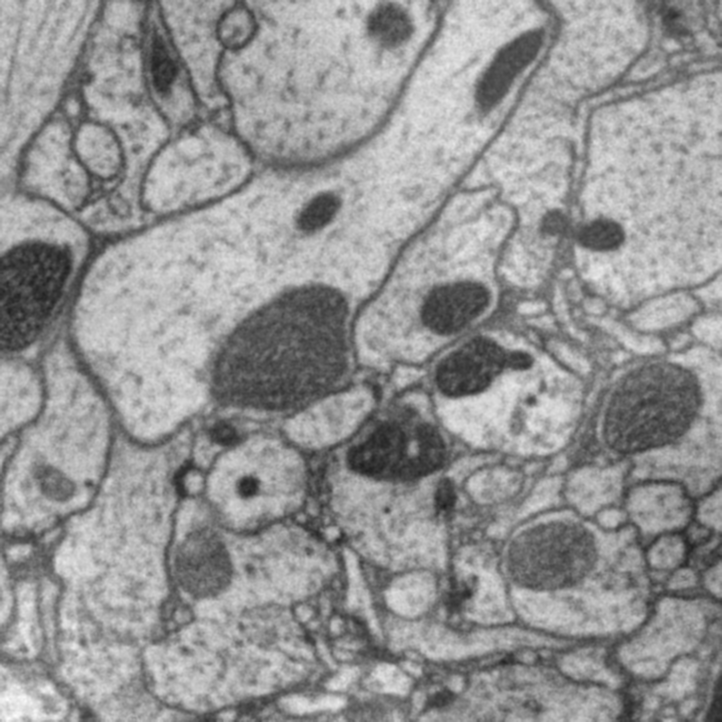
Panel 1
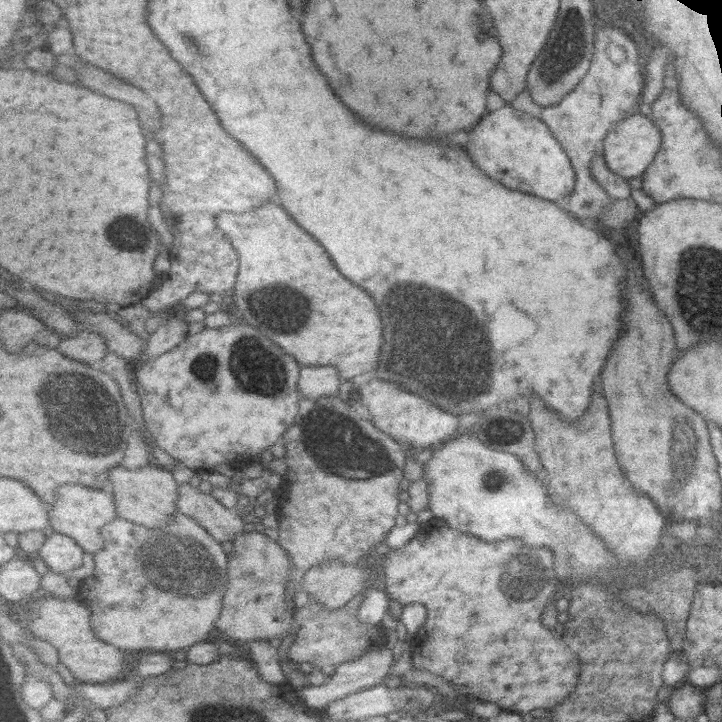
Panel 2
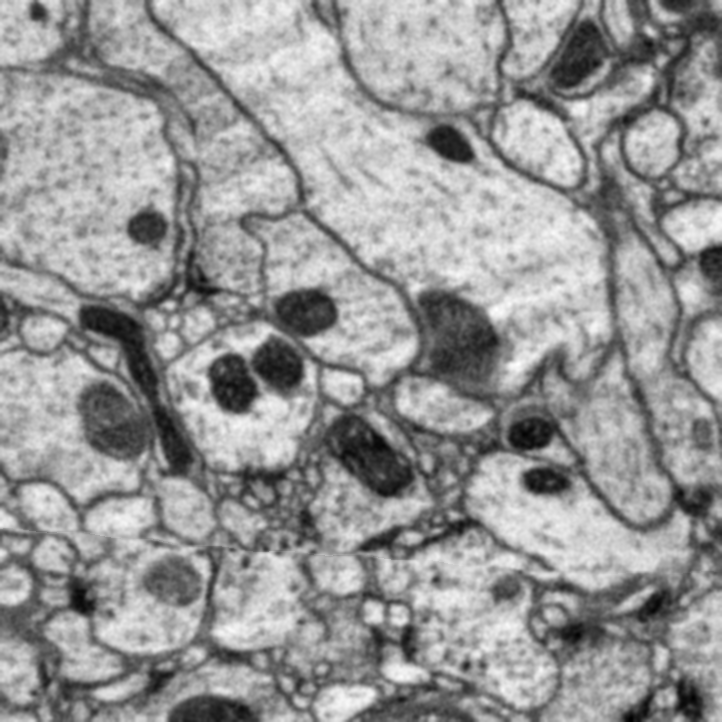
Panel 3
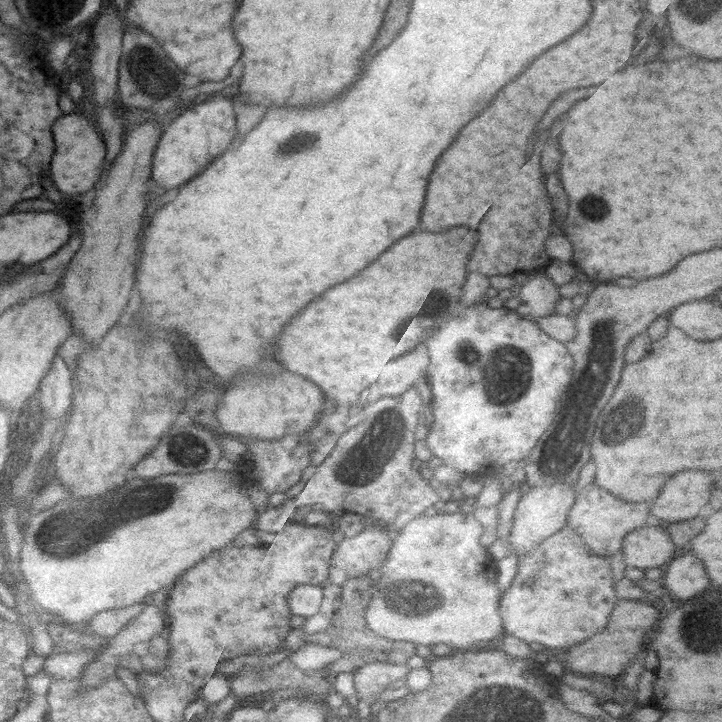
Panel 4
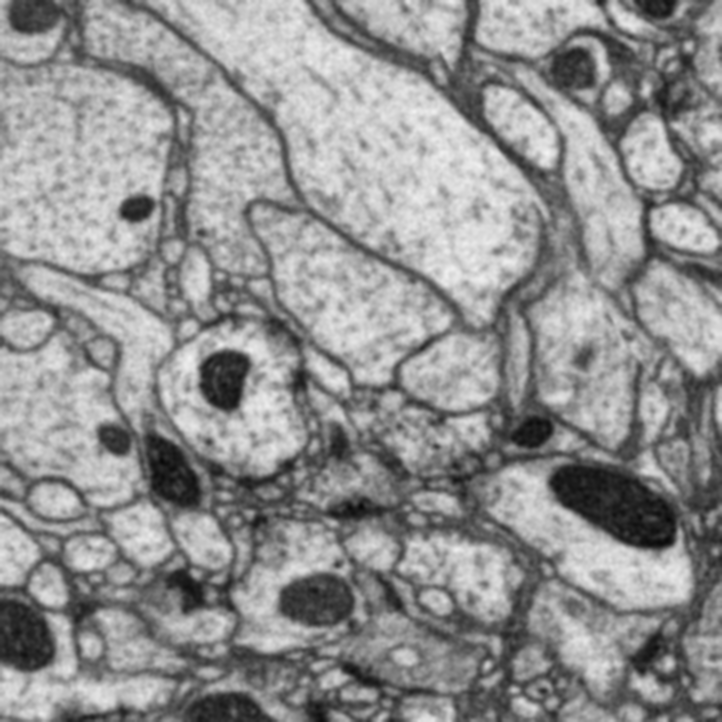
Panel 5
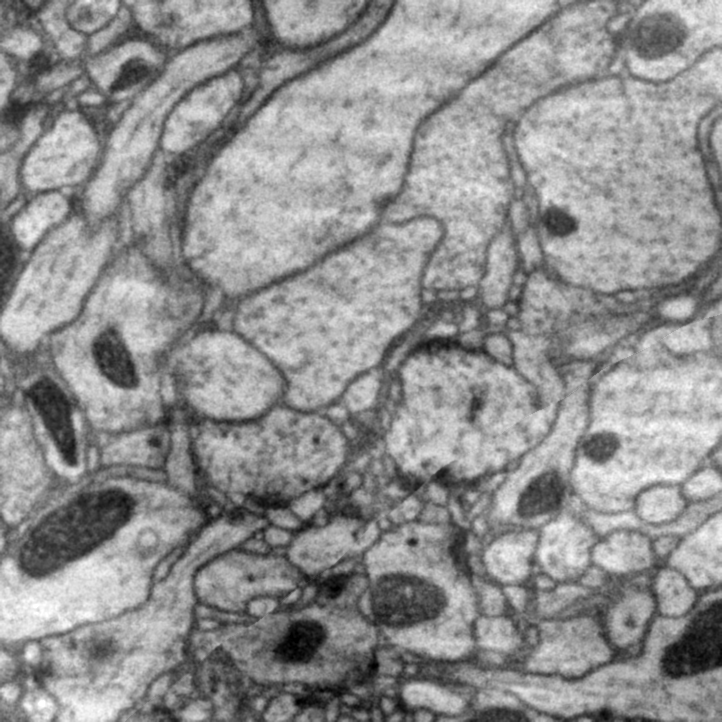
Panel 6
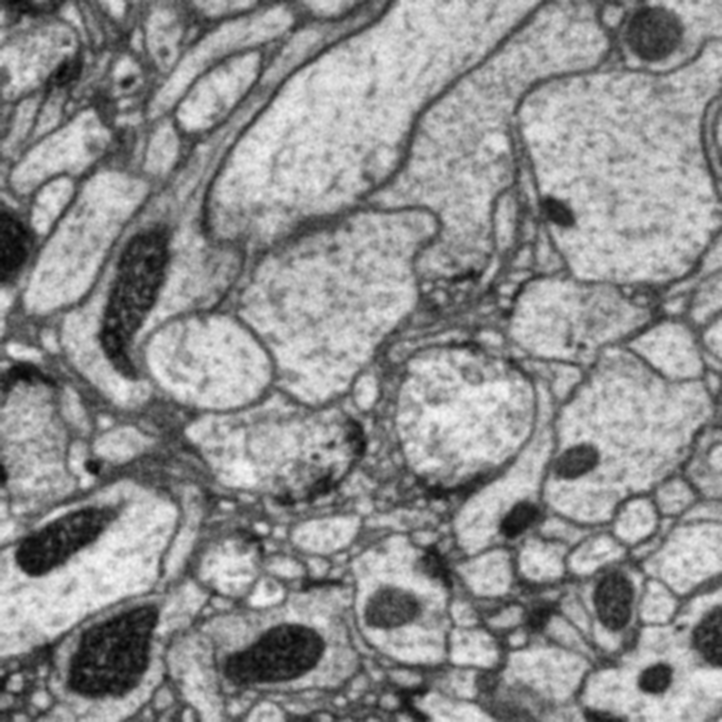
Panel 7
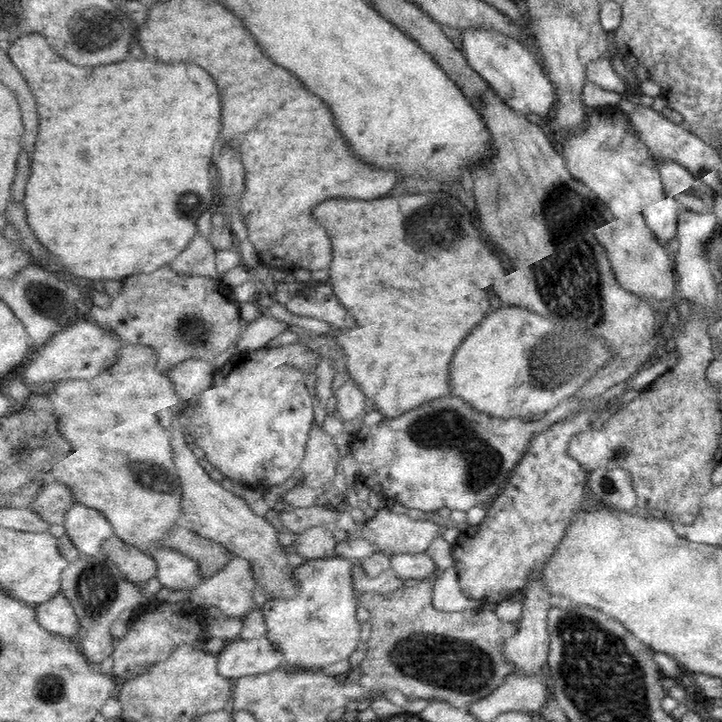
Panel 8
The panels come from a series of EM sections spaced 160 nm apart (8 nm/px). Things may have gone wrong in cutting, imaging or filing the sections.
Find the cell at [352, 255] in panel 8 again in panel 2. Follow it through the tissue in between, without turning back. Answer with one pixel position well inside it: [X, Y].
[287, 286]

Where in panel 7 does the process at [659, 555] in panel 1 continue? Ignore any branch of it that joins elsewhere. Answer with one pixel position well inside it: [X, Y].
[593, 555]

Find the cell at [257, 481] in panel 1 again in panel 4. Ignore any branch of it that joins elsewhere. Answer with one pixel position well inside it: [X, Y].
[85, 556]

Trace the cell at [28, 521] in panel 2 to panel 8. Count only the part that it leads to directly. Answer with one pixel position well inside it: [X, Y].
[86, 529]

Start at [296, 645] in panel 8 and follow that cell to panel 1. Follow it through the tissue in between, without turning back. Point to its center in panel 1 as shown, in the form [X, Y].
[481, 594]

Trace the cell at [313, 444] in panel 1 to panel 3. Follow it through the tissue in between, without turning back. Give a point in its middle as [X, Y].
[423, 402]

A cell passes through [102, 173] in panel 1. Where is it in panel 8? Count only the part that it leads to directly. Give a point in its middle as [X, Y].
[667, 143]

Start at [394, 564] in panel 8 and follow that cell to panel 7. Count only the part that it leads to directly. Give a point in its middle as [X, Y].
[228, 564]

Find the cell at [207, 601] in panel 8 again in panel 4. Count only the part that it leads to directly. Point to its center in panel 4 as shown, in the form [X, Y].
[543, 512]

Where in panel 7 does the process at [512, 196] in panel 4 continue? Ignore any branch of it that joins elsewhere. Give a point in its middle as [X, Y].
[461, 159]

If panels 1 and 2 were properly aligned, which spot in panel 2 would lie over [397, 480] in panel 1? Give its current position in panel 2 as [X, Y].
[324, 480]

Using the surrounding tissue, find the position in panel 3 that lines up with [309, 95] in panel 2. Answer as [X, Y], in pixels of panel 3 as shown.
[326, 96]

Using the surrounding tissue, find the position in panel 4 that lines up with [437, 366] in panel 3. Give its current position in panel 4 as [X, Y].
[292, 378]

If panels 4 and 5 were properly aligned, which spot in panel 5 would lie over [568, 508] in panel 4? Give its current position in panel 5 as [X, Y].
[155, 512]

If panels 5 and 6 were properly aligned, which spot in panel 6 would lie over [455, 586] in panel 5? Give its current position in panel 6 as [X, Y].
[248, 602]

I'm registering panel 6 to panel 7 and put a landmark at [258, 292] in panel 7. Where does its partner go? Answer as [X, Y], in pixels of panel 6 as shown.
[247, 299]

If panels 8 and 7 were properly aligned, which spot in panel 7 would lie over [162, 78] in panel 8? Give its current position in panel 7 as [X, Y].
[572, 84]

